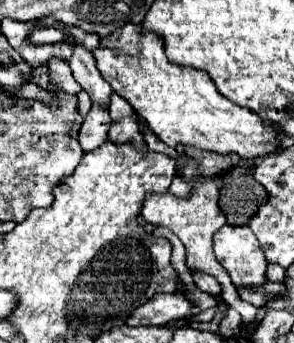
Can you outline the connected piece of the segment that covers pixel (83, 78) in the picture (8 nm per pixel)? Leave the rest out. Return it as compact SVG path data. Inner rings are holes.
M76 46L74 48L74 54L72 58L68 60L70 68L72 68L72 74L76 78L76 82L82 86L82 90L86 90L92 98L92 102L100 104L102 108L108 110L110 106L110 96L114 94L112 86L102 78L100 70L96 68L96 62L94 62L94 56L88 54L84 50L84 46Z

